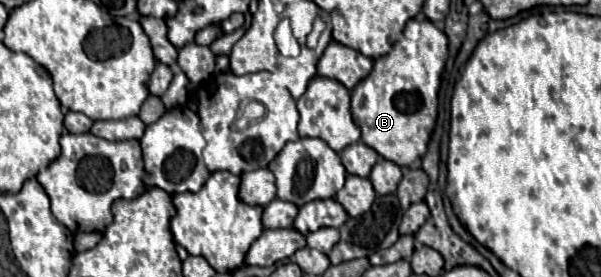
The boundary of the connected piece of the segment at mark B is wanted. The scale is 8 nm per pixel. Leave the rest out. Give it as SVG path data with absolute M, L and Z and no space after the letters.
M410 19L392 51L374 59L372 73L352 89L352 115L362 129L362 143L400 167L426 153L438 115L438 89L446 57L448 37L444 31L430 19Z

